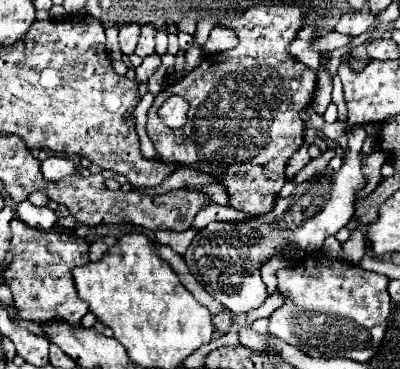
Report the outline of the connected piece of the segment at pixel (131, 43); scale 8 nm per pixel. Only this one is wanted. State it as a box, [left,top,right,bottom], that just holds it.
[119,24,139,54]

